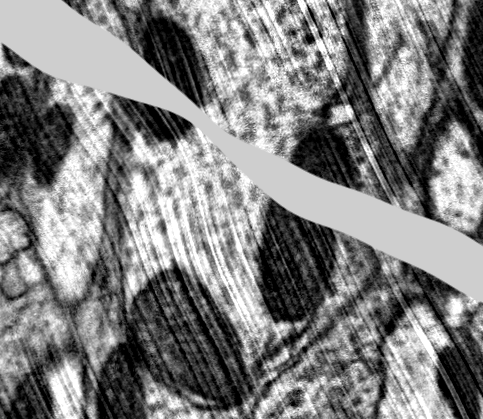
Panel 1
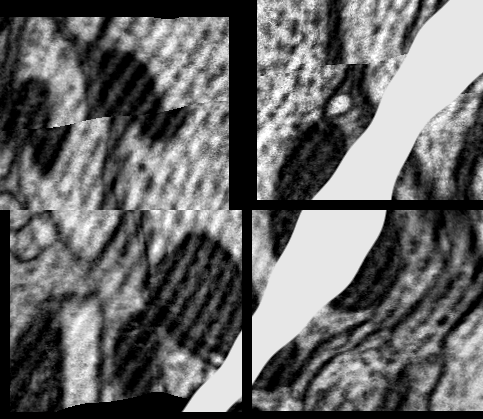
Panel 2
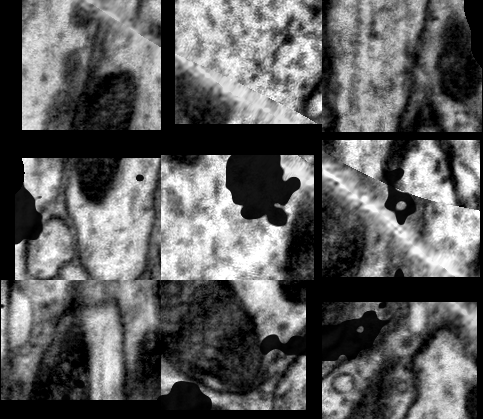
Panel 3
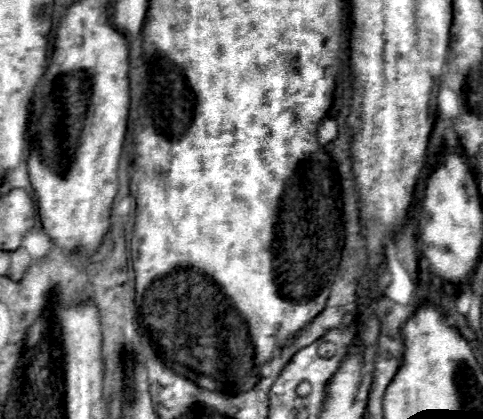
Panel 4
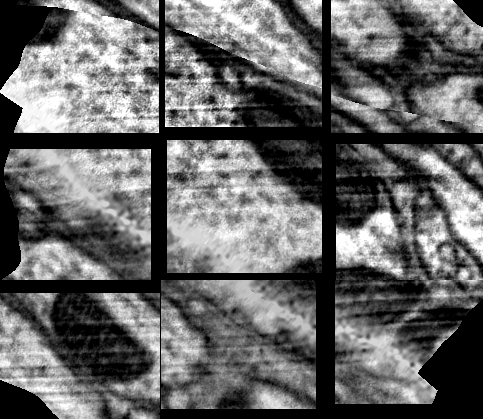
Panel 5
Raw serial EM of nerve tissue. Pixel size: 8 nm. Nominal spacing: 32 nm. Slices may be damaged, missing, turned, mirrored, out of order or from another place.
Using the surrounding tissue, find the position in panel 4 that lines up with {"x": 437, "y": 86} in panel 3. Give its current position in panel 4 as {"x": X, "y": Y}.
{"x": 461, "y": 106}

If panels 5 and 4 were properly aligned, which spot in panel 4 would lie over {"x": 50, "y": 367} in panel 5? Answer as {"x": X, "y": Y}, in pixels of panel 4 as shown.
{"x": 14, "y": 97}

